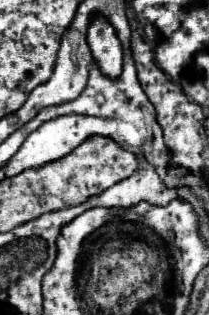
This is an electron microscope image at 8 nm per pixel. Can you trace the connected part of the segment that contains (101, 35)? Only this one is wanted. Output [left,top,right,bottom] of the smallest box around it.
[88,16,122,78]

